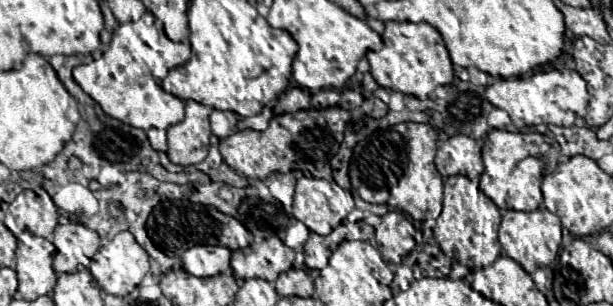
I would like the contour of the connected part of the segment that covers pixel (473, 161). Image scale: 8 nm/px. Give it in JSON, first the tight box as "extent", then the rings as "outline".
{"extent":[435,134,483,182],"outline":[[[465,134],[451,136],[439,146],[435,166],[443,178],[445,178],[445,174],[447,176],[463,174],[463,176],[471,178],[473,182],[477,182],[479,176],[483,174],[481,148],[475,144],[473,138],[469,138]]]}

